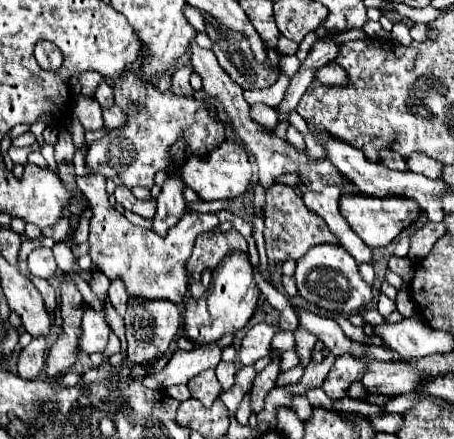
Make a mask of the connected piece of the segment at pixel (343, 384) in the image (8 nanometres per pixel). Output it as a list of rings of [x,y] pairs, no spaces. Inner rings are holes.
[[[340,356],[336,358],[332,370],[328,372],[322,390],[330,400],[342,400],[348,396],[348,388],[352,382],[362,376],[362,372],[368,368],[366,360],[350,360],[350,356]]]

